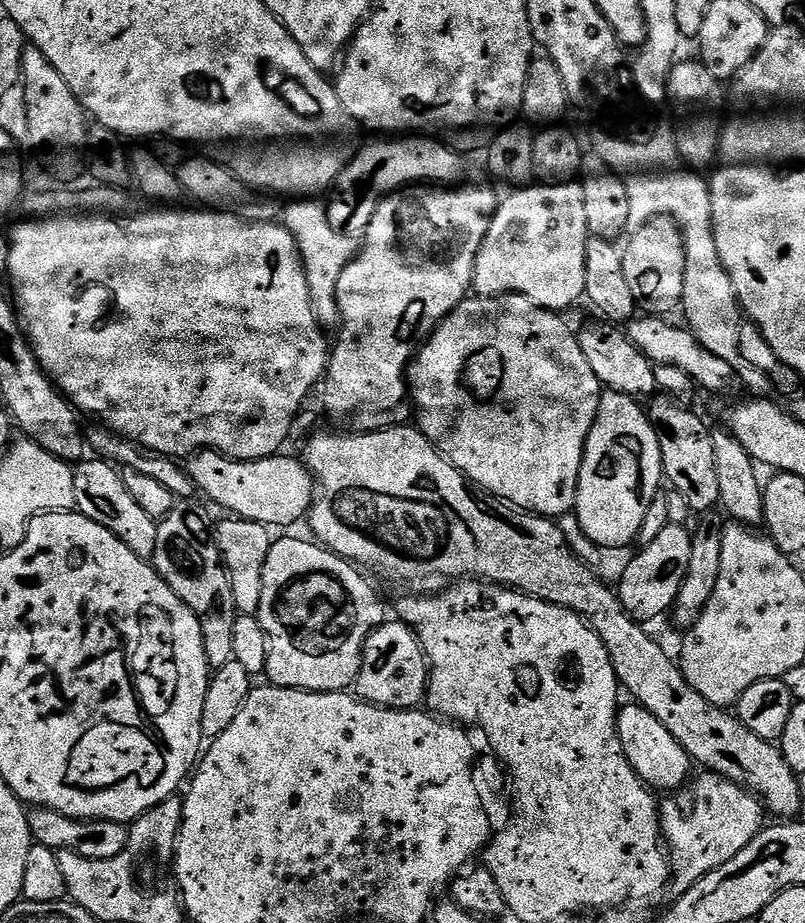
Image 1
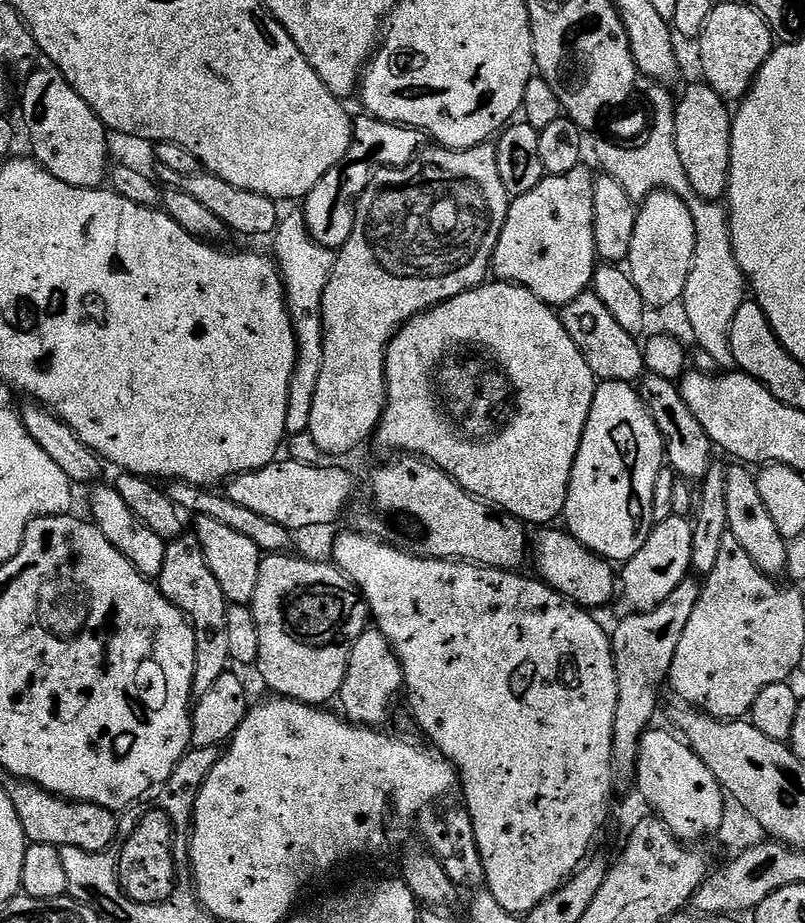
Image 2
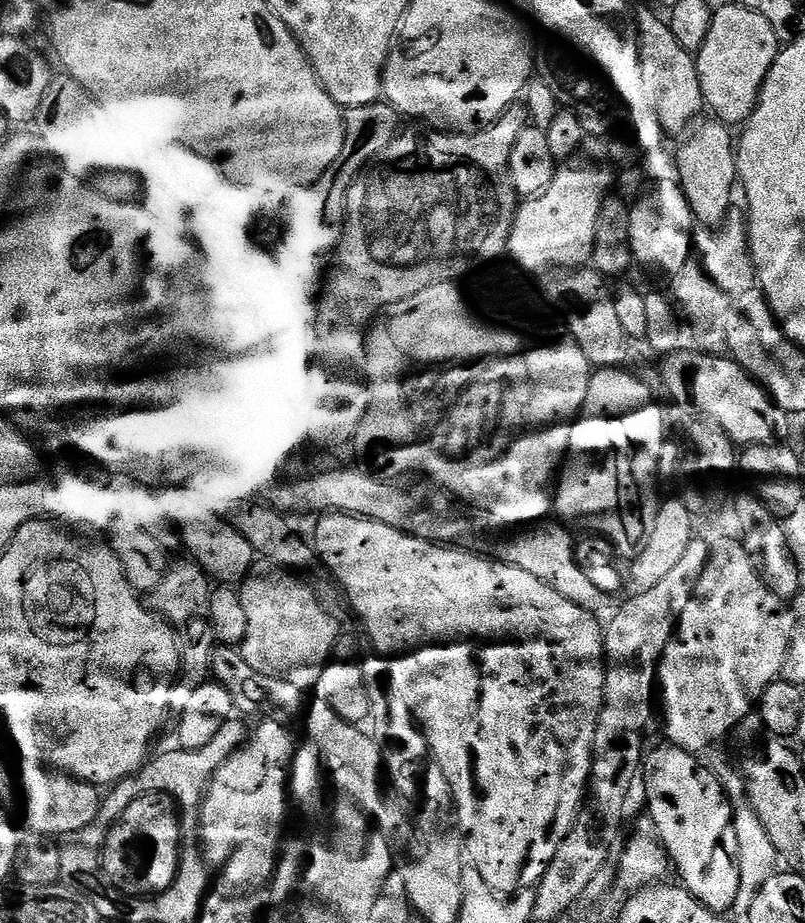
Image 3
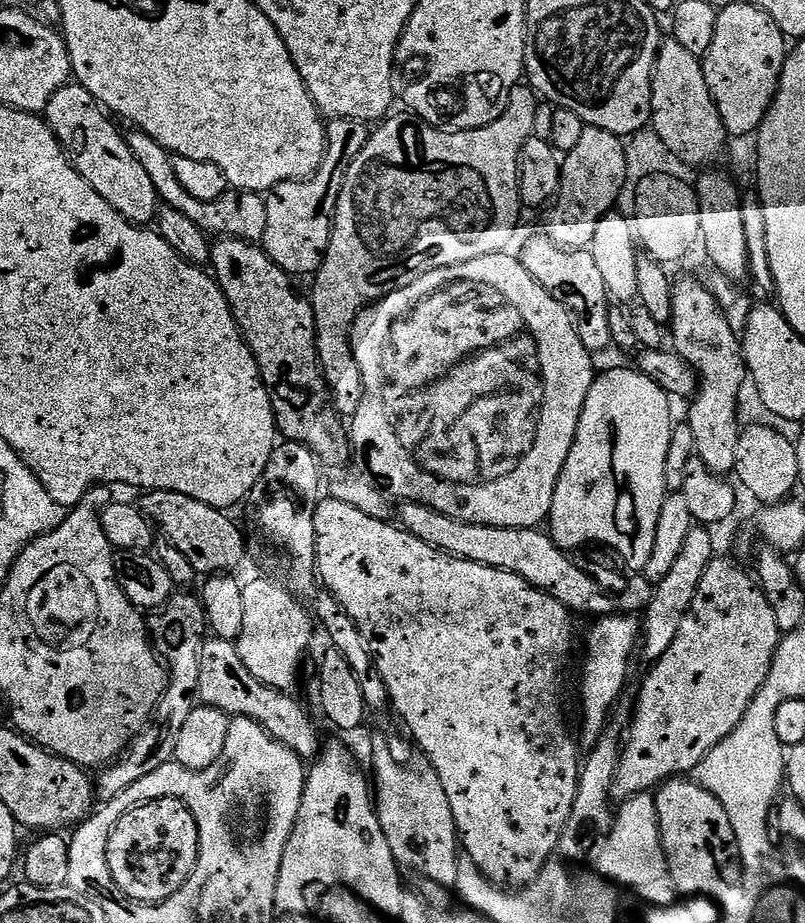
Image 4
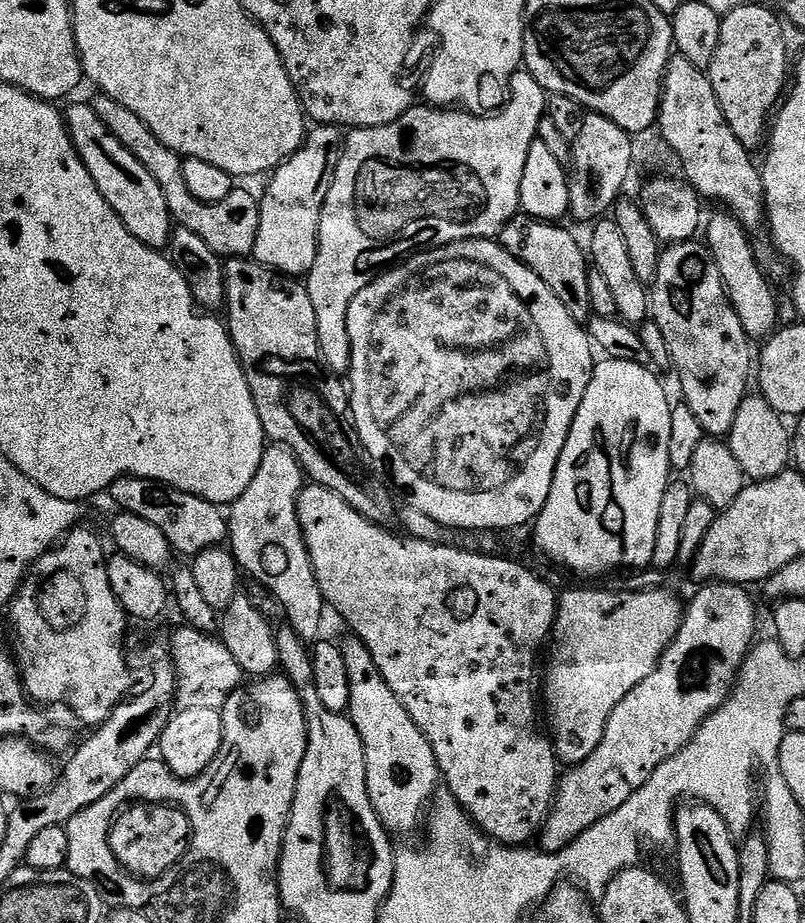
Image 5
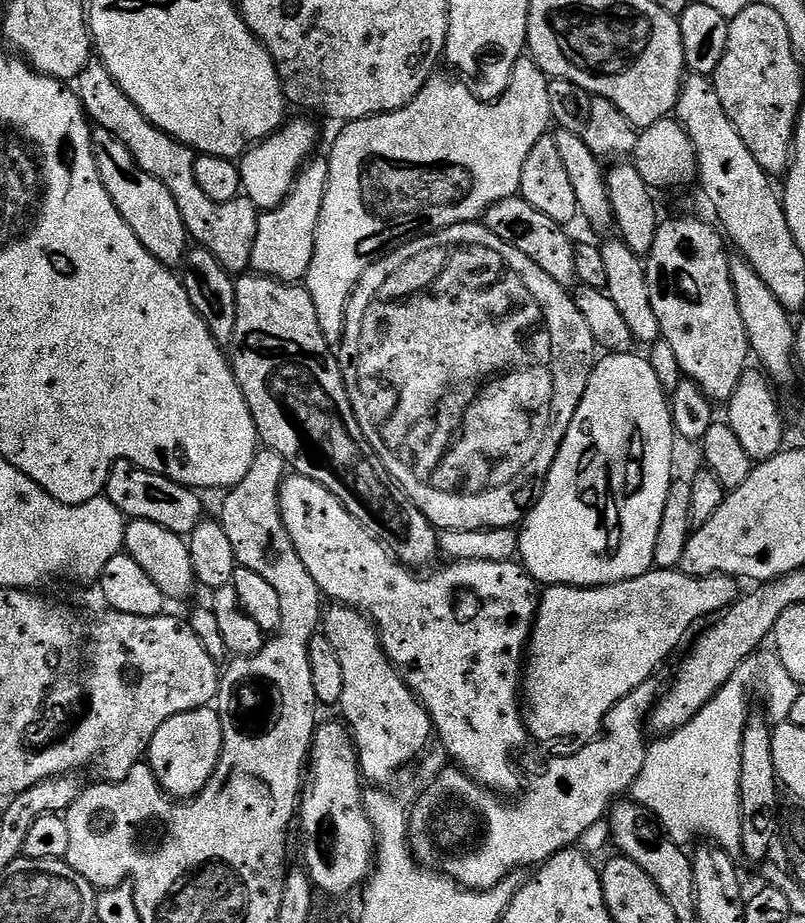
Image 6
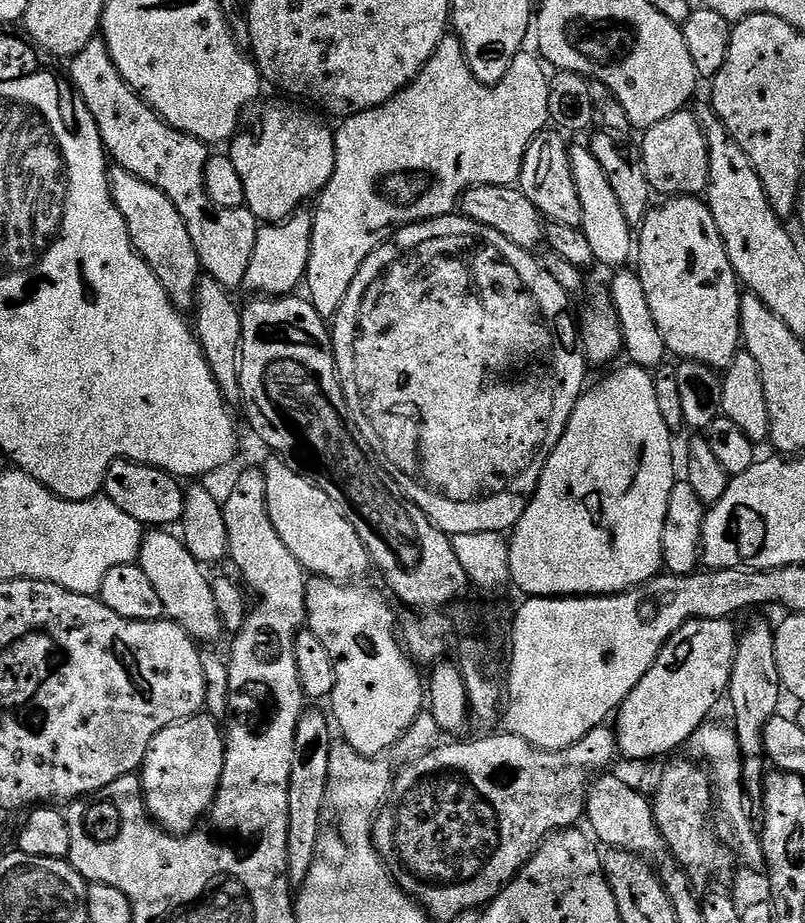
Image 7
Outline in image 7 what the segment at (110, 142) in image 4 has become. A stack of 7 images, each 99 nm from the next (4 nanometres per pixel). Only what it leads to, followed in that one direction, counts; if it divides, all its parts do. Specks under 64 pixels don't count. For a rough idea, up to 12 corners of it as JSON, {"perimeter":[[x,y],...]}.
{"perimeter":[[113,167],[131,247],[181,310],[195,305],[198,250],[172,199]]}

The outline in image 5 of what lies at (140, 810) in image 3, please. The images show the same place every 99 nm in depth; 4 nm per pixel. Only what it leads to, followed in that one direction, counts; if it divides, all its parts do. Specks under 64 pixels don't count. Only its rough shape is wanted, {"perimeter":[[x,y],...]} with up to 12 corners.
{"perimeter":[[138,802],[108,841],[129,875],[149,881],[183,858],[188,816]]}

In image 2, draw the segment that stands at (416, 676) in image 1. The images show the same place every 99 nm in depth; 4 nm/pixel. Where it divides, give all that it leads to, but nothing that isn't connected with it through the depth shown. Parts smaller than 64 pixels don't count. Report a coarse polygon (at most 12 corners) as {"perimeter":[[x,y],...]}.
{"perimeter":[[372,626],[352,643],[338,697],[357,726],[384,726],[404,671]]}

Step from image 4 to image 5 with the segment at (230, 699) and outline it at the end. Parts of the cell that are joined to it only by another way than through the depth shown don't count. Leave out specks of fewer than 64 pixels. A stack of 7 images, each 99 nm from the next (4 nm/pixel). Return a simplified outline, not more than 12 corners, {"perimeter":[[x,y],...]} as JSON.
{"perimeter":[[172,636],[180,708],[223,709],[246,673],[224,641]]}

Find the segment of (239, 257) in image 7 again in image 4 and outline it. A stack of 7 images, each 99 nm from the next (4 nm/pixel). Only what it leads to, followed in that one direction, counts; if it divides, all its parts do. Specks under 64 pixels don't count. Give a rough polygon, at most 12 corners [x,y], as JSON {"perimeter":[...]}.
{"perimeter":[[127,133],[167,207],[213,237],[266,234],[261,193],[229,190],[214,202],[186,194],[172,153],[150,134]]}

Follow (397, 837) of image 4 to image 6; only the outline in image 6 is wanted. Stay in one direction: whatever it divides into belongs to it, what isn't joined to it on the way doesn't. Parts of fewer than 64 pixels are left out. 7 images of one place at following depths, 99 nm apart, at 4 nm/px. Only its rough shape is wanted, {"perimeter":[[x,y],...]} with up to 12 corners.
{"perimeter":[[354,608],[323,613],[343,723],[363,779],[384,786],[432,718]]}

